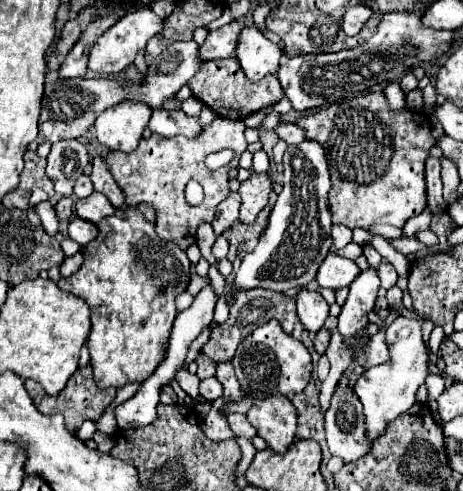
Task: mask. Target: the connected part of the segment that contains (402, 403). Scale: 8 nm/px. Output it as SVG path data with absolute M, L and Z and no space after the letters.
M398 317L386 329L386 345L390 351L390 359L378 367L364 371L362 377L358 379L358 383L354 385L354 393L358 395L360 403L364 405L370 441L378 439L386 431L388 423L392 423L392 419L406 413L416 403L416 391L428 375L430 359L426 353L426 345L422 341L420 321L408 319L408 317Z

